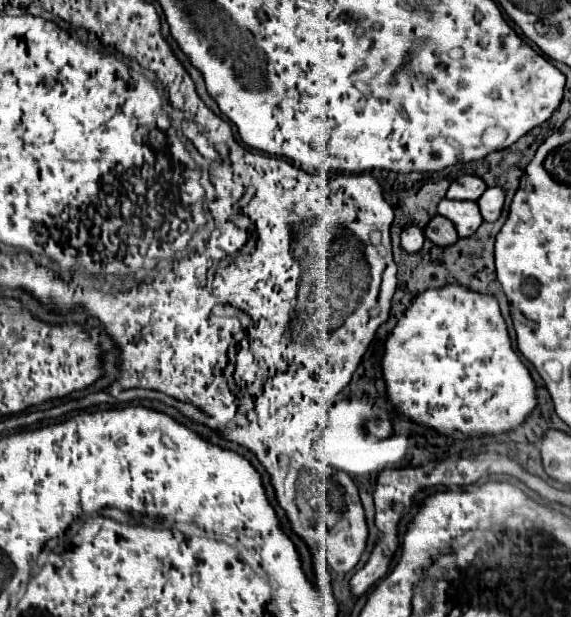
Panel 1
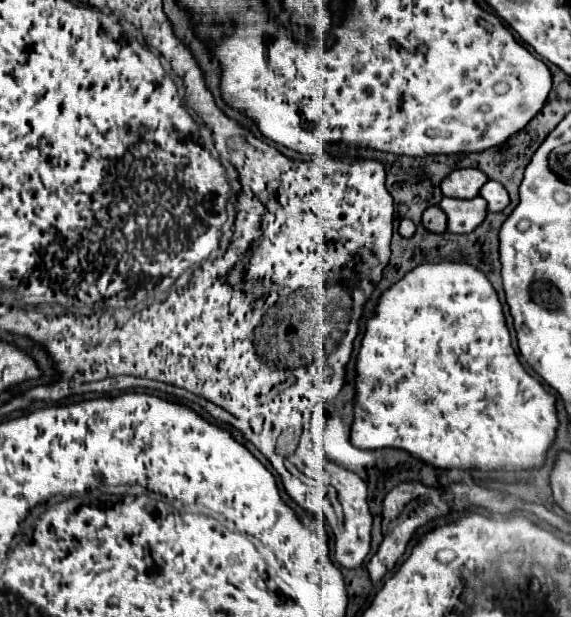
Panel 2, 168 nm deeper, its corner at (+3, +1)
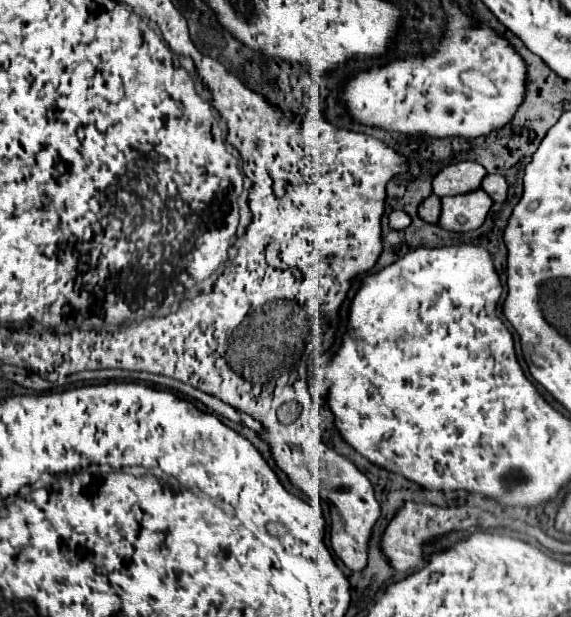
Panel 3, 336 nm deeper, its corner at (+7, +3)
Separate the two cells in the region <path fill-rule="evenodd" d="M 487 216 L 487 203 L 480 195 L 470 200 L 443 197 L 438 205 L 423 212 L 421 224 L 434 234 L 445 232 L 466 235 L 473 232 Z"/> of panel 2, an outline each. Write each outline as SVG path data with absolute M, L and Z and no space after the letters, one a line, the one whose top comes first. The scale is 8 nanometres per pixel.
M480 195L470 200L443 197L438 207L447 216L447 232L466 235L473 232L487 216L487 203Z
M438 205L430 206L423 212L421 224L434 234L447 232L447 216Z

